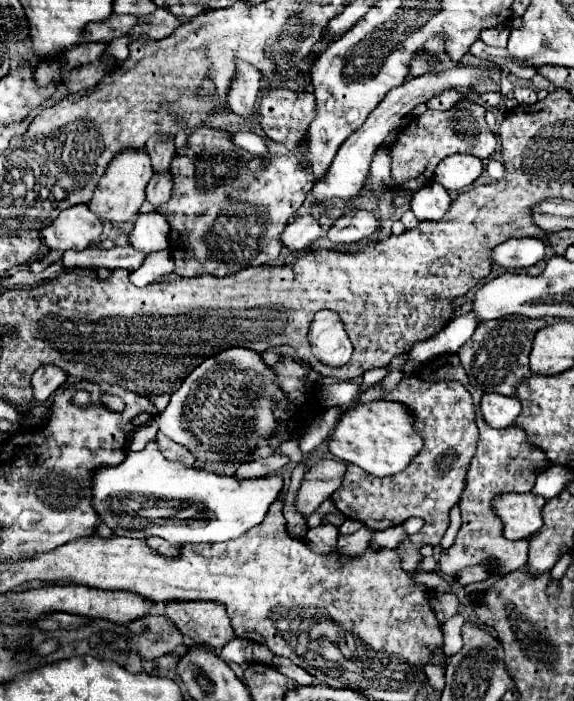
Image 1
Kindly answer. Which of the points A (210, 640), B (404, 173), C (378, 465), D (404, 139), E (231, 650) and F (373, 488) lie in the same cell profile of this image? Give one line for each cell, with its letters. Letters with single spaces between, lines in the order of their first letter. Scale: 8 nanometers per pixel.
A
B D
C
E
F

